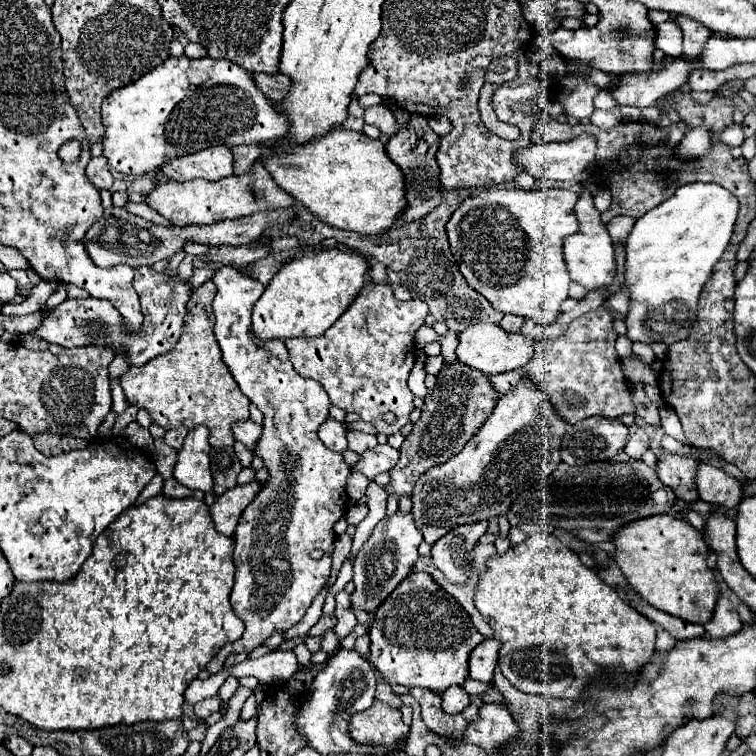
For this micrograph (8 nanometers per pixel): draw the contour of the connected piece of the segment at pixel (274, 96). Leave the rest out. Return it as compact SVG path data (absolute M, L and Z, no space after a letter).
M250 72L252 80L256 82L256 86L264 92L266 98L270 100L278 100L284 98L284 90L288 90L288 80L282 74L260 74L260 72Z

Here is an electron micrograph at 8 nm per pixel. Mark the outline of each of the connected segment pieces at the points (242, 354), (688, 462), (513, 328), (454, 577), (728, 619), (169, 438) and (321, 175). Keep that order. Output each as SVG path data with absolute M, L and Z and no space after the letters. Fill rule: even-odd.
M232 266L216 270L212 282L216 284L216 298L212 302L214 316L216 316L216 328L214 328L216 340L220 344L222 358L228 364L240 390L264 414L264 432L256 446L256 454L264 460L264 466L270 472L270 478L264 482L258 498L254 498L254 502L244 510L234 530L236 576L234 576L234 588L230 594L230 604L234 608L234 614L244 622L246 630L240 640L224 644L220 652L208 662L206 670L210 674L218 674L224 670L224 660L228 656L238 654L238 652L250 652L252 648L264 644L266 638L270 638L274 630L288 630L296 622L300 622L308 606L312 604L314 596L328 582L330 566L332 566L330 552L336 540L332 526L346 512L348 496L346 496L344 486L346 486L346 478L350 476L350 468L346 466L342 454L328 450L324 442L318 438L318 428L330 418L328 414L330 398L328 394L324 394L324 388L318 382L312 382L300 376L292 368L282 340L278 338L260 340L256 338L256 334L252 334L252 308L254 308L254 302L264 292L264 284L250 278L242 270L234 270ZM314 550L324 550L324 556L320 560L314 560L310 556Z
M666 454L658 460L660 460L660 466L658 466L656 474L658 474L660 482L670 486L680 500L684 500L688 504L696 502L698 500L698 490L694 484L696 458Z
M504 314L502 322L500 322L500 326L502 326L506 332L520 332L522 324L524 324L524 318L514 316L514 314Z
M474 522L472 526L458 526L450 530L432 546L434 566L454 584L464 586L472 570L474 546L486 534L488 522Z
M720 596L716 610L714 610L714 616L708 624L704 624L704 628L710 638L726 638L726 636L740 632L742 622L740 622L740 616L738 616L736 608L732 606L732 602L728 598Z
M184 428L168 430L168 432L166 432L166 436L164 436L164 442L166 442L168 446L172 446L172 448L180 450L180 448L182 448L182 442L184 442L184 438L186 438L186 434L188 434L188 430L184 430Z
M332 130L288 154L268 158L266 168L284 192L292 194L322 222L342 230L382 234L408 206L404 174L388 158L384 144L362 132Z

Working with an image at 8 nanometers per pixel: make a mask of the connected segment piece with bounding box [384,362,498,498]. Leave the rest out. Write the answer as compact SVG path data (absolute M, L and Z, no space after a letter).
M460 362L442 368L434 390L424 400L420 420L414 424L412 434L400 446L400 460L390 470L390 484L384 488L386 494L396 498L410 496L416 480L424 472L454 458L464 448L468 438L472 438L480 424L490 416L496 398L498 392L492 388L486 374L480 374L478 370L472 370Z

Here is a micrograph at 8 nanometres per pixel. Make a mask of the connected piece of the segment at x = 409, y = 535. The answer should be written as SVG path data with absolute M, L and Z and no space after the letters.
M394 514L386 520L380 520L364 542L354 562L354 592L350 596L350 610L376 612L376 608L392 594L392 590L412 572L412 566L418 558L418 546L422 542L422 534L416 530L412 522L412 514Z

